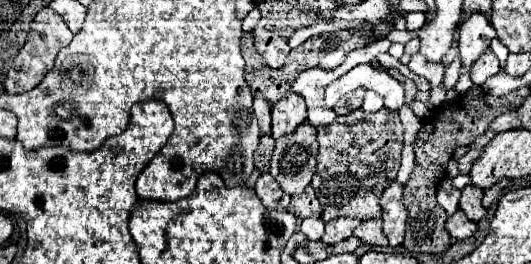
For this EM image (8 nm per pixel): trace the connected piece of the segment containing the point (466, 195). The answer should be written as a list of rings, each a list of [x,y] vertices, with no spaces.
[[[465,186],[463,192],[461,192],[461,202],[459,202],[459,208],[467,214],[469,220],[473,222],[479,222],[487,210],[481,206],[481,198],[483,198],[483,190],[477,188],[477,186]]]

